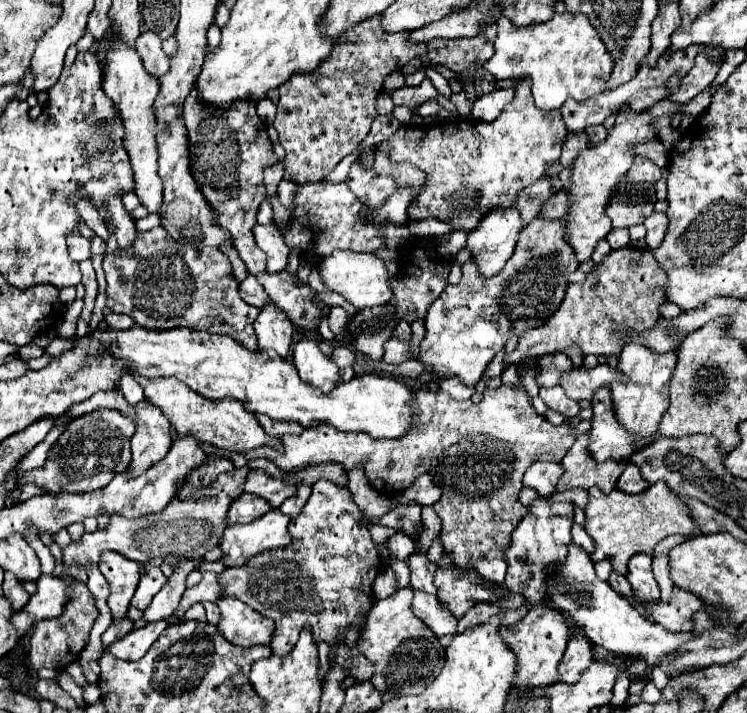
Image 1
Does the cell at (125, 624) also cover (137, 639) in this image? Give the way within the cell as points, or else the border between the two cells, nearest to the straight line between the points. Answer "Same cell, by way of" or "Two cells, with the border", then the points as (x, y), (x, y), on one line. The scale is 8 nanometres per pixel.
Two cells, with the border (104, 648), (107, 648), (111, 643), (113, 643), (113, 641), (117, 639), (117, 637), (125, 636), (127, 633), (133, 631), (133, 629)

